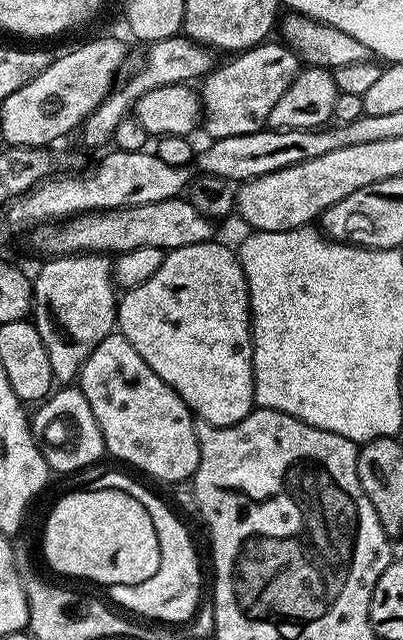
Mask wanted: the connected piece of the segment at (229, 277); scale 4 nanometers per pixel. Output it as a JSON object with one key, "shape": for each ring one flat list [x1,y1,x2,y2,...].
{"shape":[[213,241,186,245,182,249,167,252,162,265,158,265,158,273,154,273,150,281,142,281,142,285,127,288,119,296,116,321,119,334,124,335,126,341,130,341,134,349,138,349,138,357,142,357,142,361,146,361,146,365,150,365,150,369,154,369,154,373,158,373,158,377,162,377,162,381,166,381,166,385,170,385,170,389,174,389,174,393,182,397,182,401,199,422,209,423,215,427,229,427,242,421,254,409,256,394,252,384,252,308,248,305,248,282,237,252,233,248,231,251,230,248,223,247,219,241]]}

